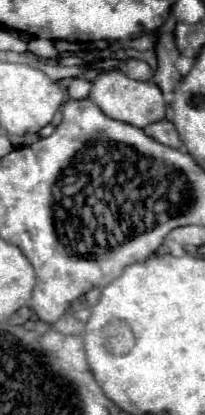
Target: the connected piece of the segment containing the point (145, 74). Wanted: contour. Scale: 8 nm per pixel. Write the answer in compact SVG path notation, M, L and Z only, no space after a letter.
M130 58L130 60L126 62L126 74L128 74L132 80L152 80L154 70L152 70L146 62Z

